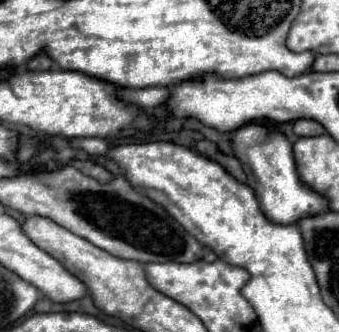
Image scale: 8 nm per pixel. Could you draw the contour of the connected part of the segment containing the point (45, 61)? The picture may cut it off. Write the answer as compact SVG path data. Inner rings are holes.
M39 53L27 63L27 69L51 69L51 65L53 65L53 61L45 53Z

